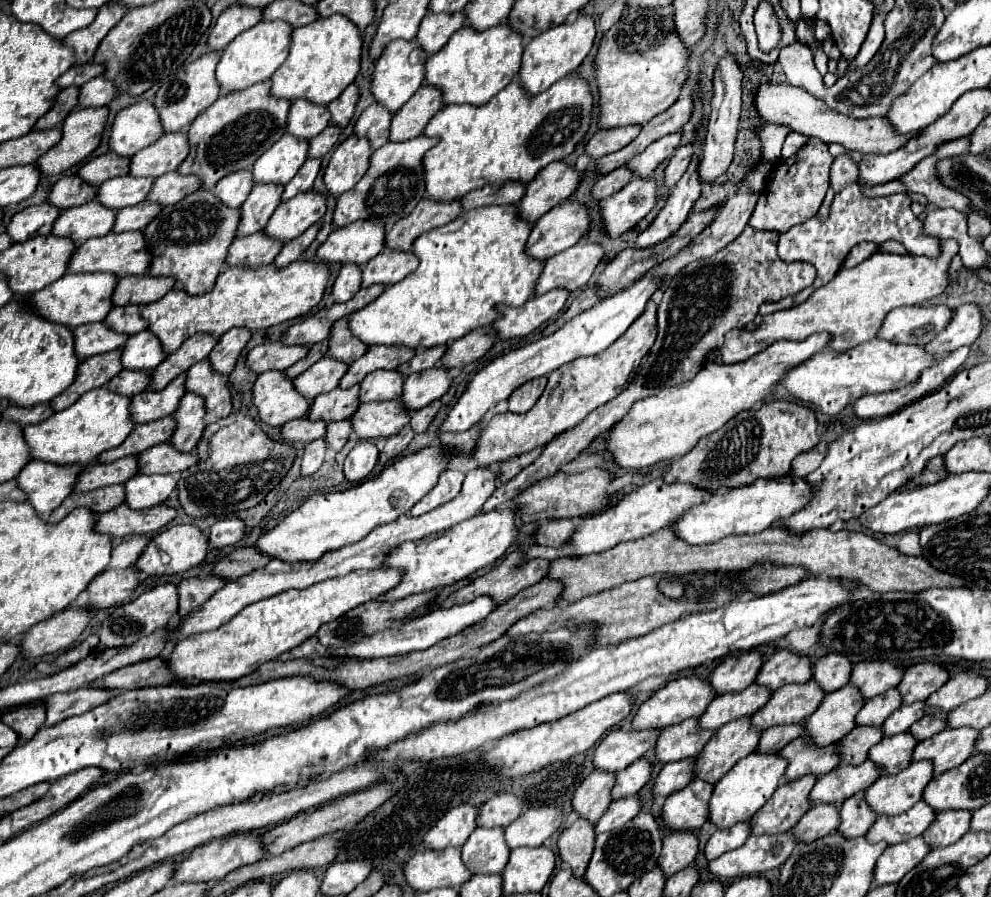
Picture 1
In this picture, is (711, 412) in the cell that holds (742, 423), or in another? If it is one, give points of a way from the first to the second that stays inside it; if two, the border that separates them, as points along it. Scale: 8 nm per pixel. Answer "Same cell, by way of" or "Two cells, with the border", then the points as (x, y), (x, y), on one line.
Two cells, with the border (680, 457), (690, 452), (699, 443), (701, 438), (722, 428), (731, 418), (737, 416), (739, 412), (757, 408), (757, 406), (764, 403)

